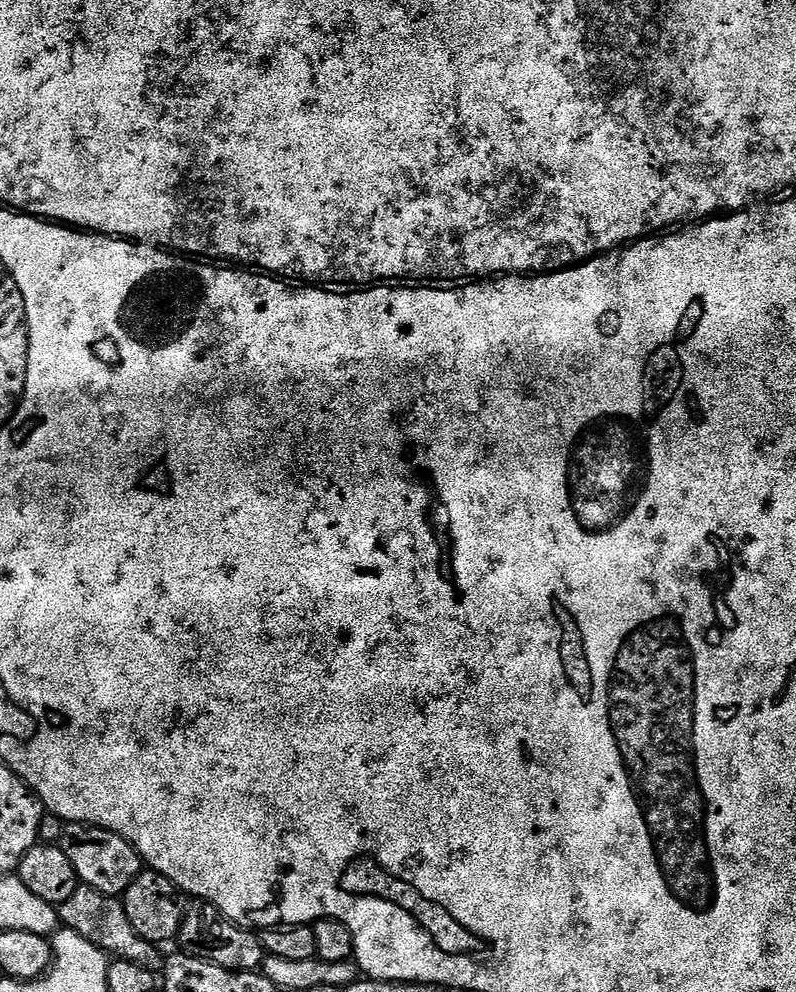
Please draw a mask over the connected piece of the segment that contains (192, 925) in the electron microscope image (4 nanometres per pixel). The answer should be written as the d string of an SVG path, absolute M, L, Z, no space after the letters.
M192 902L187 905L178 944L189 956L197 956L238 972L257 971L263 965L266 955L264 944L255 931L236 924L223 916L216 905L207 902Z

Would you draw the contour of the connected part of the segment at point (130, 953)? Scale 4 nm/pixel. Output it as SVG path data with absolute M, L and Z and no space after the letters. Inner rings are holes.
M81 886L74 890L74 894L70 894L70 898L66 898L66 902L59 904L58 920L63 927L65 924L70 931L77 932L80 940L89 940L93 947L103 948L105 953L113 957L138 962L153 970L161 967L161 949L146 938L139 936L134 926L130 926L126 918L123 899L107 896L93 888Z

